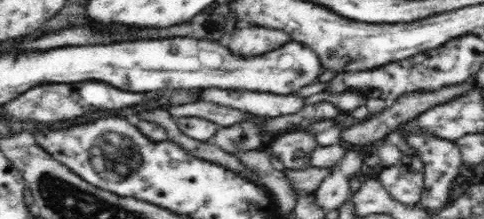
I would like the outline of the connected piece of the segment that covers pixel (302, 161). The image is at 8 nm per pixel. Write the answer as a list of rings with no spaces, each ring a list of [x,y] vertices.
[[[306,130],[286,131],[270,141],[274,157],[278,157],[286,169],[300,170],[310,165],[311,152],[318,146],[312,133]]]

